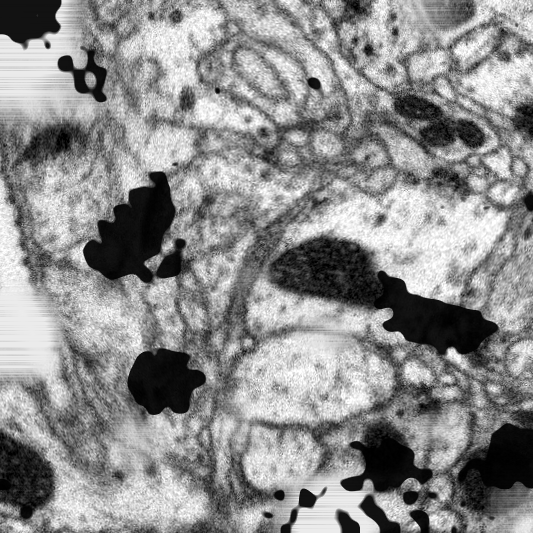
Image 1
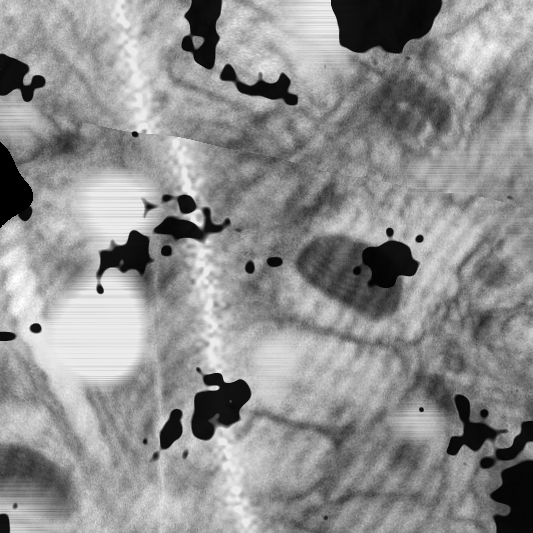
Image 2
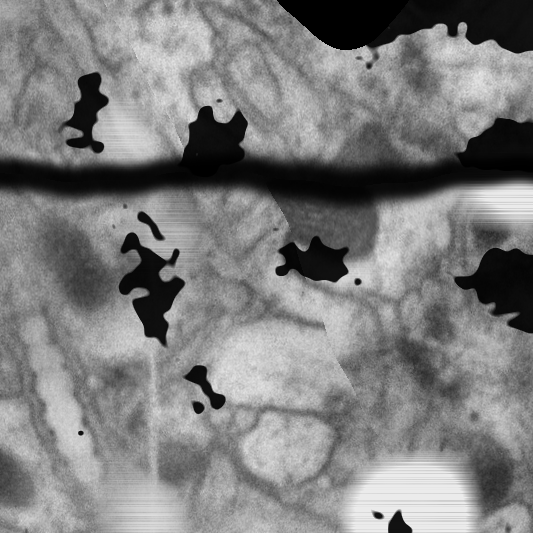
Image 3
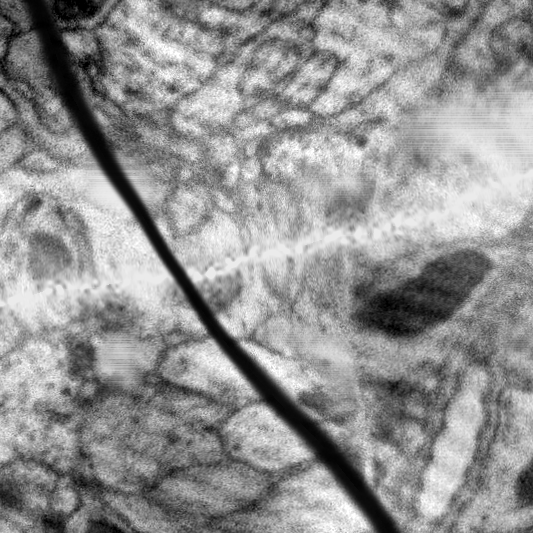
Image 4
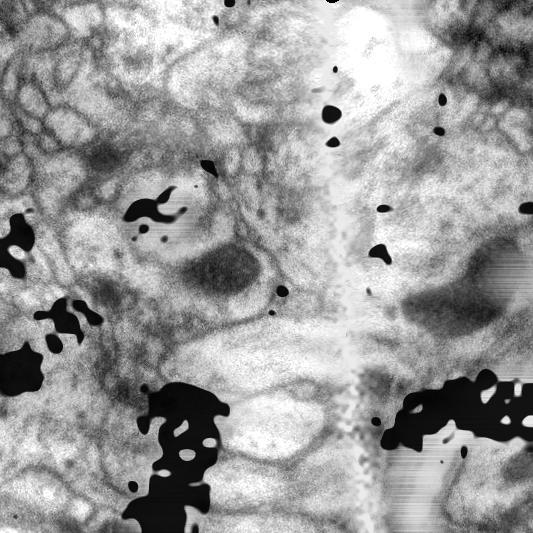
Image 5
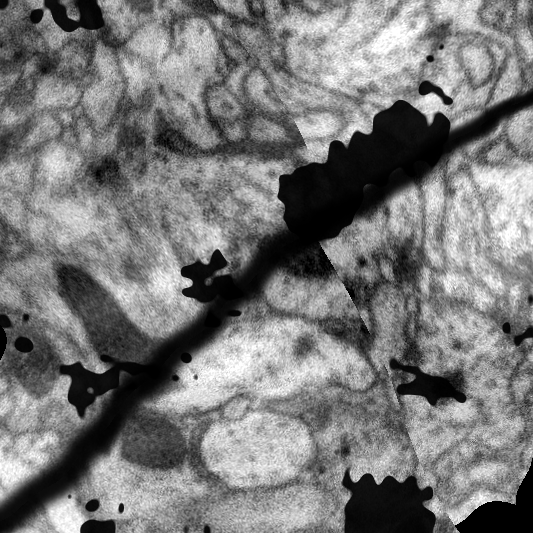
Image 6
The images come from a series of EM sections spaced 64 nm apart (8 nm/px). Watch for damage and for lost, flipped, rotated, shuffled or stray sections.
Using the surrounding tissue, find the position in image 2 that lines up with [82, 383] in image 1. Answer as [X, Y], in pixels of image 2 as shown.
[103, 402]

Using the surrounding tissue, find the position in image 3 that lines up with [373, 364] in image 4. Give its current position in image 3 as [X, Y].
[135, 343]

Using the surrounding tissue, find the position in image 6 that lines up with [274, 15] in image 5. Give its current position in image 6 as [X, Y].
[252, 43]

